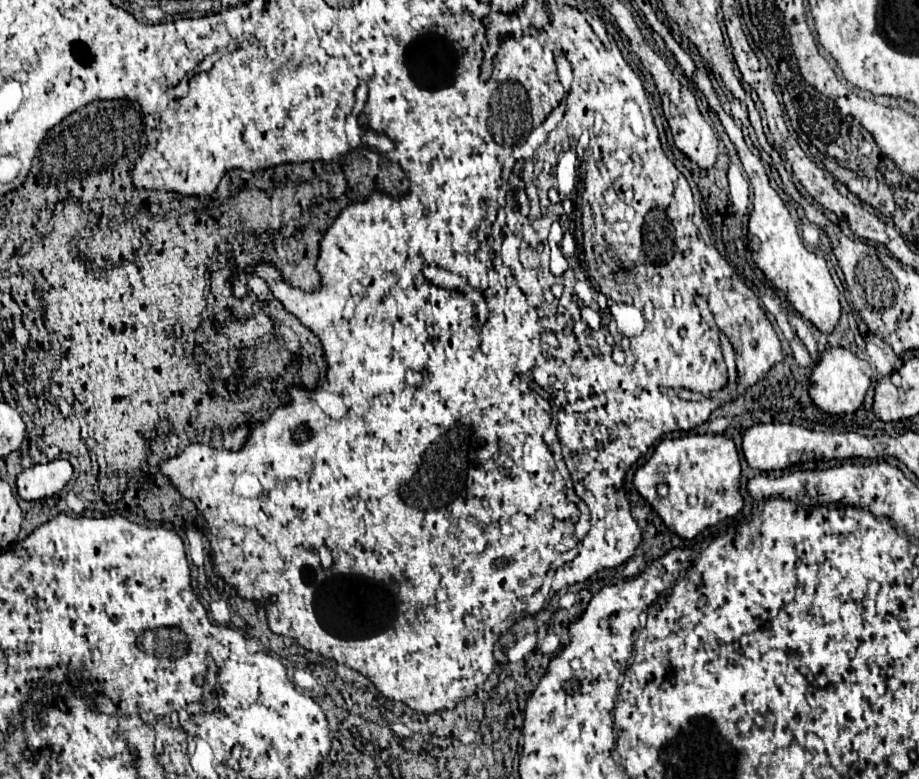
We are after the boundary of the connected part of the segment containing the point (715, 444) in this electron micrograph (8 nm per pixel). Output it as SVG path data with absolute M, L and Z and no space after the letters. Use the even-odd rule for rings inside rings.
M690 434L662 440L652 458L636 470L634 486L658 512L664 524L684 540L696 538L708 526L732 518L744 508L738 450L730 438L718 434ZM660 484L666 484L666 496L658 494Z

